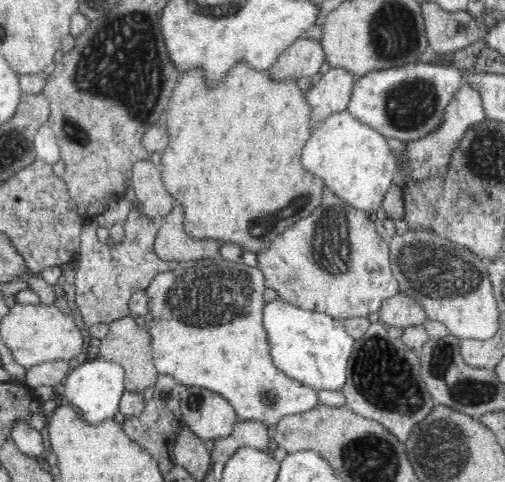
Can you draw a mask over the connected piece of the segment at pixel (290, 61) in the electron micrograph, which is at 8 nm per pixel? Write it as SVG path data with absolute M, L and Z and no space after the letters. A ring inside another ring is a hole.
M300 38L277 58L267 70L269 78L275 80L318 77L321 65L325 63L325 53L318 38Z

